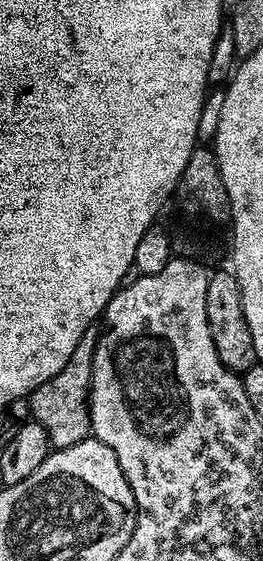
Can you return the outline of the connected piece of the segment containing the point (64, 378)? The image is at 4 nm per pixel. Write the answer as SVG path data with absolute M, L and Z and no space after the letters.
M95 330L88 331L78 341L78 349L70 353L70 361L50 377L42 385L38 385L30 396L30 415L35 422L46 429L49 444L53 448L78 445L78 441L89 438L92 430L90 421L90 409L88 408L88 393L92 389L92 362L96 352L98 335Z

